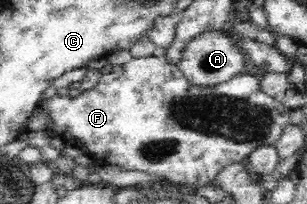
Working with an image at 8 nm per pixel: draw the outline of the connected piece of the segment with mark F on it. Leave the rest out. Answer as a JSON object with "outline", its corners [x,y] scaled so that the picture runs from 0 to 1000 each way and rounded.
{"outline":[[[485,275],[479,284],[436,284],[414,314],[397,324],[368,319],[365,353],[336,363],[322,407],[309,431],[287,451],[251,471],[192,471],[179,466],[140,495],[140,529],[156,529],[176,574],[176,618],[163,657],[205,676],[205,696],[225,701],[238,716],[254,716],[274,750],[306,775],[313,804],[322,809],[368,809],[394,824],[394,833],[446,833],[453,843],[485,843],[489,853],[511,853],[544,877],[547,897],[583,917],[651,922],[678,902],[697,902],[707,843],[730,814],[756,794],[801,784],[805,760],[857,701],[896,706],[902,681],[922,652],[922,627],[945,603],[948,534],[928,529],[909,480],[873,471],[850,426],[844,392],[831,368],[818,363],[772,363],[752,392],[700,412],[694,422],[638,422],[622,412],[616,392],[596,368],[583,338],[580,314],[567,314],[541,275]]]}

